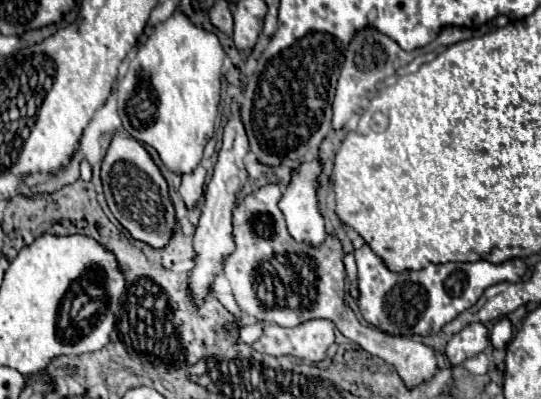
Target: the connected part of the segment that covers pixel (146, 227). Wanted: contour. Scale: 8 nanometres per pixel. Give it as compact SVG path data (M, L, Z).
M119 135L111 139L101 165L101 181L111 213L135 239L145 241L151 247L165 247L165 243L169 243L175 229L175 211L169 199L169 187L159 167L139 141Z

